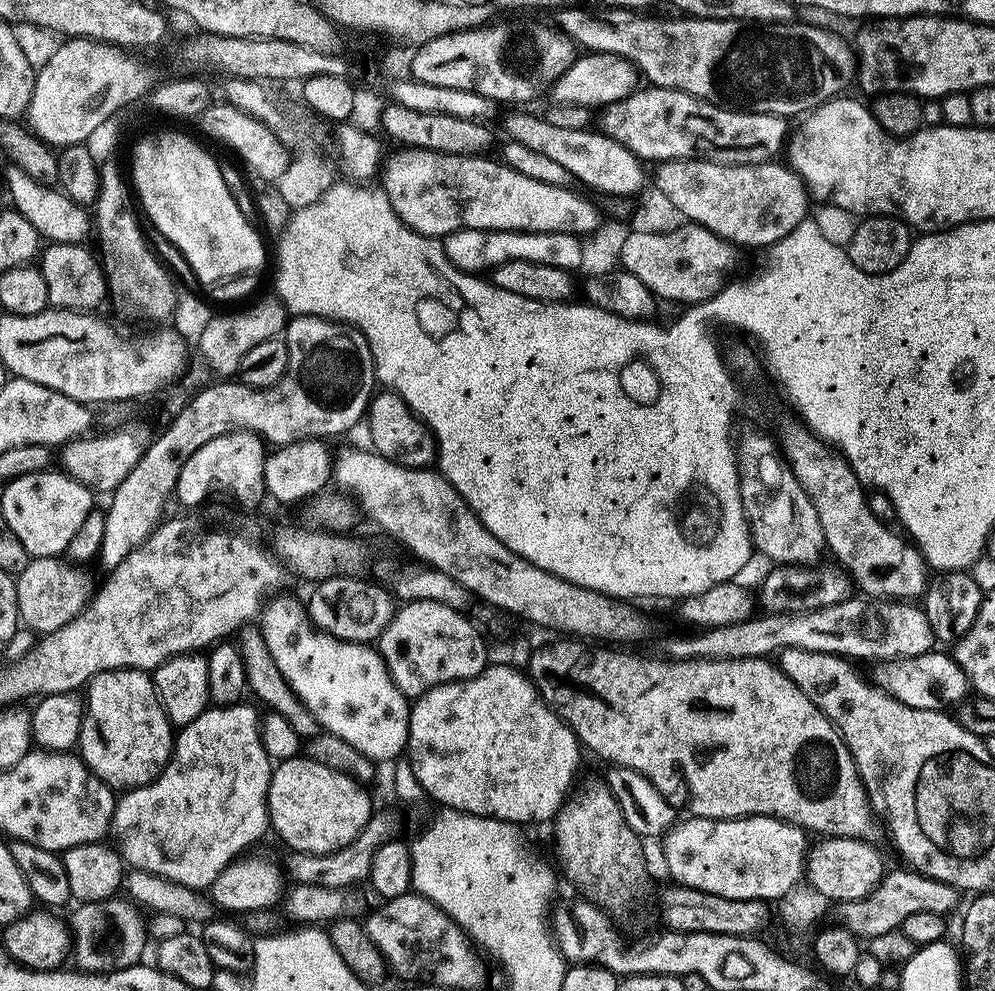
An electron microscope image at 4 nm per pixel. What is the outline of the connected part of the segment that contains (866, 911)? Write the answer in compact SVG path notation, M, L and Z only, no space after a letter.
M903 870L904 872L889 871L884 879L880 881L880 885L867 896L865 900L853 900L847 905L848 908L844 914L848 918L847 923L852 930L858 934L863 933L865 928L869 937L884 935L887 932L897 931L903 925L906 918L910 918L910 914L934 914L935 916L947 917L948 912L952 912L960 904L961 889L950 886L941 880L932 880L923 872L915 870Z

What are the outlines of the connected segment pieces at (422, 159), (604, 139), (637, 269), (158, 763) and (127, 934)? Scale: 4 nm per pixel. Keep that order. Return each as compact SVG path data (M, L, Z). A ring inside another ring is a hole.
M410 150L405 162L390 167L383 191L408 227L424 236L443 238L461 228L487 232L570 232L587 237L602 224L600 212L572 186L538 182L480 154L446 156Z
M520 112L508 120L509 137L530 150L538 150L566 169L569 177L584 185L605 192L608 196L632 196L644 188L644 168L640 157L634 155L624 144L610 134L596 134L576 128L555 128L548 121L534 115Z
M681 227L668 233L629 231L619 256L619 267L634 274L653 296L661 300L681 300L684 306L695 306L715 296L725 283L724 275L732 264L733 245L709 229Z
M116 668L113 672L101 672L100 675L92 677L84 694L78 755L85 768L113 790L141 788L146 786L148 781L156 779L172 757L174 725L164 715L156 686L150 682L149 677L142 674L138 668Z
M111 898L106 900L93 900L80 902L72 912L72 917L67 917L66 923L70 929L70 956L76 959L75 967L84 974L109 974L123 968L130 968L133 964L141 963L144 952L145 933L142 929L137 905L127 899Z

